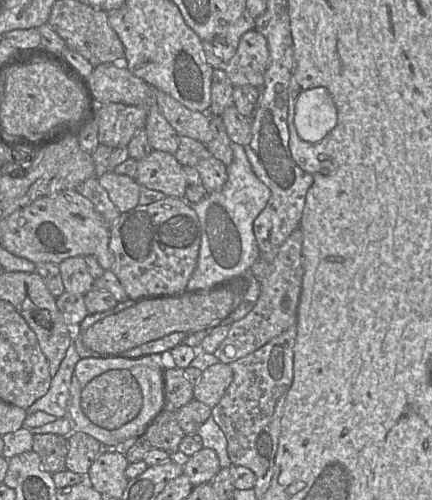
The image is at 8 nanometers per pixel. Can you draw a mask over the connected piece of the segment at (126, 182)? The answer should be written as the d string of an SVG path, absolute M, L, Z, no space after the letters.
M106 171L98 181L121 213L130 211L139 204L141 185L136 179L116 174L114 171Z

